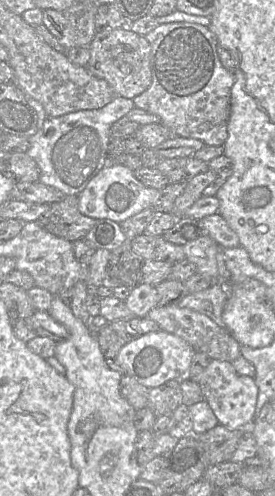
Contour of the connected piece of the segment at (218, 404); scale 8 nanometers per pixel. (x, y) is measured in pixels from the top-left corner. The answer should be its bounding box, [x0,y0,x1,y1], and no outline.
[197,360,259,430]

